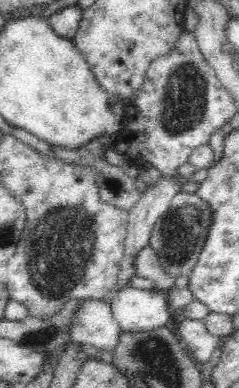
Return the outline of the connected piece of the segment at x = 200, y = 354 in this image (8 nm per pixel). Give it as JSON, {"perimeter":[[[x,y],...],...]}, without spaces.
{"perimeter":[[[199,320],[179,322],[179,334],[185,340],[188,352],[200,365],[211,360],[211,354],[221,346],[222,337],[211,335],[207,327]]]}

